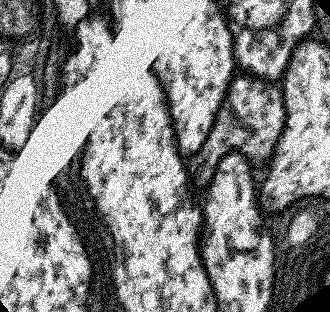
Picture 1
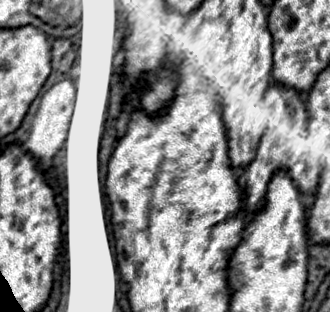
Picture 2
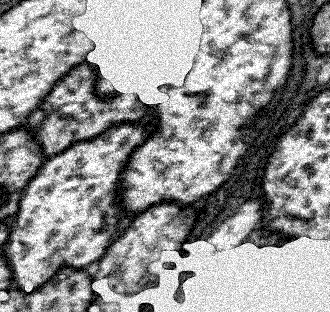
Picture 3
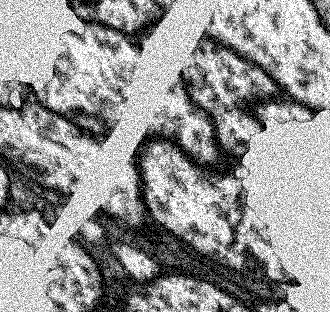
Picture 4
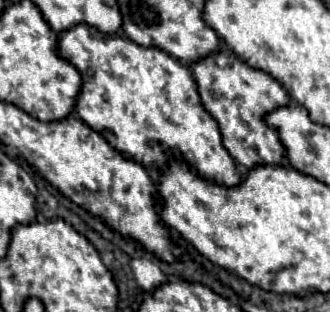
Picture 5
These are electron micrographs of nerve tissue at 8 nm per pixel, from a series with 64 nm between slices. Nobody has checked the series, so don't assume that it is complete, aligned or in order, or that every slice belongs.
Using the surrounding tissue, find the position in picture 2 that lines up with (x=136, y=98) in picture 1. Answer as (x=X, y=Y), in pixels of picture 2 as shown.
(x=192, y=89)

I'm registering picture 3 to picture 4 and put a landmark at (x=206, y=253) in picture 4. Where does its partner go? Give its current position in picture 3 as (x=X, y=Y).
(x=252, y=138)

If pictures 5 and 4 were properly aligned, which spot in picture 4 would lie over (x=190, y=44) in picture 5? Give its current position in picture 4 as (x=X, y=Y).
(x=141, y=23)

